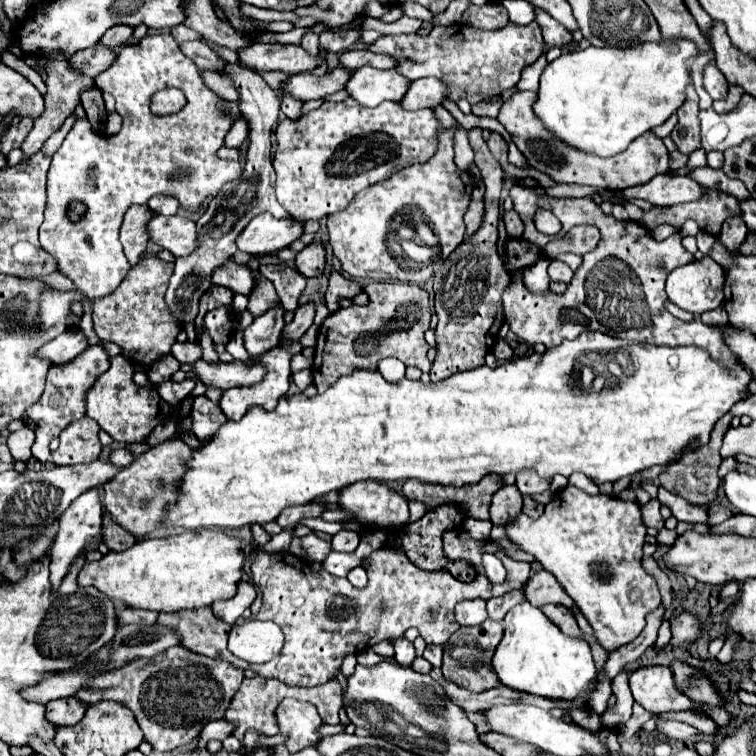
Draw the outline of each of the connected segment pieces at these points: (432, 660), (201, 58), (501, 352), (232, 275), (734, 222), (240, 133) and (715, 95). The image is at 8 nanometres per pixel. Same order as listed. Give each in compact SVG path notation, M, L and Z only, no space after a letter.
M427 646L423 652L423 658L433 666L433 668L441 668L441 654L443 648L441 646Z
M195 40L195 42L183 42L181 52L189 56L201 70L213 70L213 72L223 72L227 62L215 54L213 48L209 48L205 42Z
M499 338L497 340L497 344L493 346L493 356L499 360L499 362L503 362L503 360L511 360L513 358L513 348L503 340L503 338Z
M227 260L217 272L213 274L213 284L231 288L235 294L249 296L255 288L255 276L247 266L237 264L235 260Z
M731 216L725 220L725 224L721 228L721 236L717 236L717 240L721 240L721 244L725 244L733 254L737 254L747 232L749 230L747 230L745 222L739 216Z
M239 118L233 128L229 130L229 140L225 140L225 146L241 146L243 140L247 138L247 130L249 130L249 124L245 118Z
M713 62L705 66L703 86L705 86L705 90L711 94L713 100L723 100L723 98L727 96L727 90L729 90L729 84L727 84L725 76L719 72L719 68L717 68Z

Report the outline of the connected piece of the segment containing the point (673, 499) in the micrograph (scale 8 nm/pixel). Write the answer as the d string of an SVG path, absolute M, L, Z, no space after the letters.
M659 488L659 502L661 504L667 504L673 512L673 516L681 522L687 522L687 524L707 524L707 514L709 514L709 508L707 506L695 506L687 500L683 500L681 496L677 494L671 494L667 492L665 488Z

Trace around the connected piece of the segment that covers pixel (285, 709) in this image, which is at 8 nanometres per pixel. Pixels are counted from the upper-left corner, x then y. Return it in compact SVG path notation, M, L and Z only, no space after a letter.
M283 698L275 710L275 718L279 724L279 734L287 736L287 750L291 754L313 746L321 740L317 730L323 726L323 720L317 708L309 702Z

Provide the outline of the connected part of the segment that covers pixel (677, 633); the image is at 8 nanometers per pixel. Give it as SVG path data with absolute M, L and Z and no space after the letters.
M675 614L671 618L671 644L685 644L685 642L693 642L699 636L699 622L695 620L695 616L689 614Z

